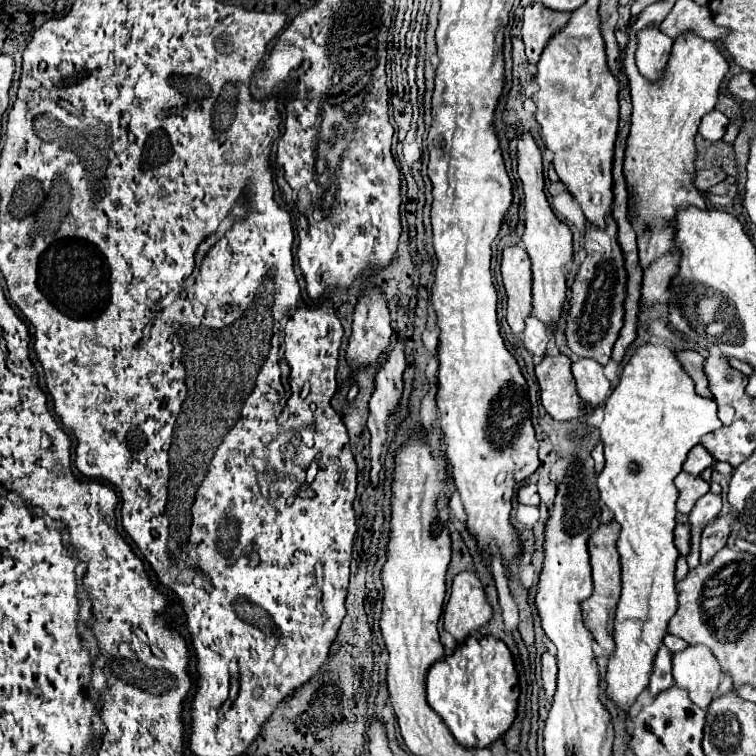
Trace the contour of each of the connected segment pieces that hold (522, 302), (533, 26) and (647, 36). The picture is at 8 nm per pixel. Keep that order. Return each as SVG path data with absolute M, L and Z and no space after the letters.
M511 245L503 249L501 277L507 291L507 323L513 333L521 333L525 327L525 317L531 313L531 261L521 245Z
M535 1L529 7L525 7L521 35L523 35L529 63L535 65L539 61L539 55L547 45L547 41L551 39L551 35L559 27L563 27L569 21L569 17L571 17L569 13L557 13L557 11L545 9L541 1Z
M657 23L647 25L637 33L637 51L635 51L635 63L641 75L645 77L661 77L661 71L665 69L665 63L669 61L673 39L667 37Z

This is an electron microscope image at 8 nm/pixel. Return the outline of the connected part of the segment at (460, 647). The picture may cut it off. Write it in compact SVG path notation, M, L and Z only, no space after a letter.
M467 637L463 643L457 643L451 655L445 655L427 673L427 701L441 715L441 719L451 729L453 737L459 745L473 749L473 747L487 747L495 739L499 739L513 723L517 697L519 697L519 679L511 659L507 645L497 637Z

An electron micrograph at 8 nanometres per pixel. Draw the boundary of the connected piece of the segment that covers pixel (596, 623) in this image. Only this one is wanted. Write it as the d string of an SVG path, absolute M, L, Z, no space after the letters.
M611 521L605 525L599 525L589 541L589 555L591 555L591 569L593 569L593 595L589 599L585 599L581 603L581 611L583 611L583 623L589 629L589 633L593 635L595 643L609 655L613 651L613 617L615 617L615 605L619 601L619 593L621 593L621 565L619 565L619 555L615 549L615 541L619 535L619 523Z

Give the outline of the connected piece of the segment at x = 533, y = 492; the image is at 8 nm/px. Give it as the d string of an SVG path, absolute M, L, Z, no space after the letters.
M523 485L519 489L519 503L523 505L533 505L537 507L539 505L539 493L537 493L537 485Z

